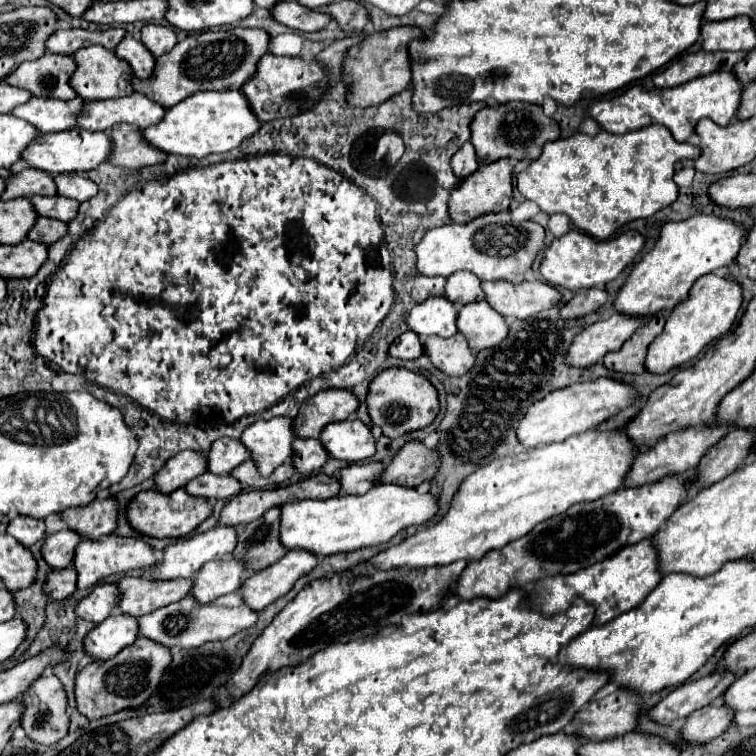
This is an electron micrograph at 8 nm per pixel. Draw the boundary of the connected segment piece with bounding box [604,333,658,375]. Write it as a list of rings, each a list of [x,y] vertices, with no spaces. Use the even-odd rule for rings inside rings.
[[[636,333],[622,345],[620,351],[604,355],[604,365],[616,373],[628,373],[628,375],[644,373],[646,347],[656,335],[658,333]]]

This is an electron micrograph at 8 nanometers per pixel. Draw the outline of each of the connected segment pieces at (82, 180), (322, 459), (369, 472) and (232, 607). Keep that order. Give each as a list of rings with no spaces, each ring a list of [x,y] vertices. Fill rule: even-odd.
[[[78,173],[56,175],[54,183],[56,183],[56,189],[58,189],[58,195],[68,197],[68,199],[76,199],[76,201],[86,201],[86,199],[94,197],[96,191],[98,191],[96,183],[92,183],[86,177],[80,177]]]
[[[296,439],[292,451],[296,451],[296,455],[292,455],[294,469],[306,477],[316,473],[328,459],[328,453],[320,445],[320,439]]]
[[[368,463],[368,465],[346,465],[338,471],[338,483],[340,483],[340,493],[348,495],[360,495],[368,491],[376,477],[382,473],[384,465],[382,463]]]
[[[238,593],[222,595],[220,599],[200,605],[192,597],[184,597],[178,603],[166,605],[162,609],[156,609],[144,617],[138,619],[140,623],[140,637],[152,639],[154,643],[160,643],[168,649],[180,647],[180,649],[196,649],[206,641],[224,641],[232,637],[234,633],[248,629],[256,623],[258,615],[256,611],[248,609],[246,603],[240,599]]]

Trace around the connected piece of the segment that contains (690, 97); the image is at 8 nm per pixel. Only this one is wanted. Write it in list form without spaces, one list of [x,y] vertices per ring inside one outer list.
[[[716,71],[716,75],[704,75],[700,79],[692,79],[692,83],[684,83],[672,89],[658,89],[658,87],[646,89],[644,85],[634,85],[626,89],[622,95],[594,101],[588,107],[588,115],[600,125],[602,131],[608,133],[622,135],[626,131],[636,131],[644,127],[646,119],[646,123],[658,123],[668,127],[668,131],[676,141],[688,141],[694,135],[698,119],[702,117],[708,117],[722,127],[728,125],[738,111],[742,89],[744,85],[740,85],[734,73]]]

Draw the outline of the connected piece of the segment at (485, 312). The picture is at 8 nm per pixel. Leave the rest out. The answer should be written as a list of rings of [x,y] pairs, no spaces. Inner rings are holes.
[[[474,301],[458,311],[458,331],[466,337],[472,351],[494,347],[508,335],[508,325],[486,301]]]

